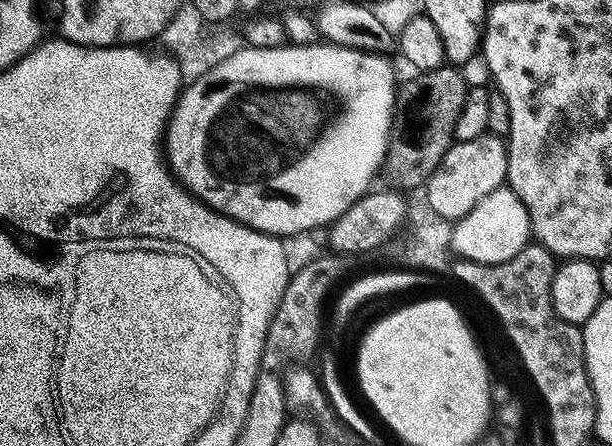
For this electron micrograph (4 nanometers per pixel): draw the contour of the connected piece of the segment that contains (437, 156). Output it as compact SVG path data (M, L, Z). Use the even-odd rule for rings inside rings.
M442 65L431 71L414 74L414 79L406 87L404 84L403 106L400 108L383 164L384 174L389 174L398 183L394 183L398 188L424 188L455 142L455 121L459 121L465 94L470 89L470 84L465 83L464 77L456 69L458 70L453 65Z

